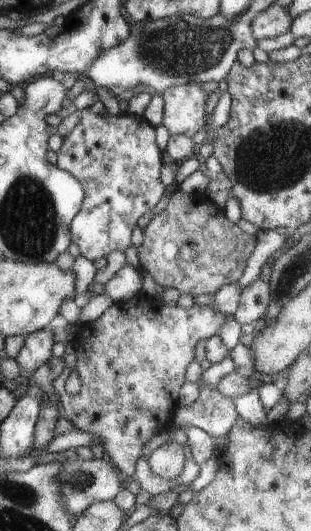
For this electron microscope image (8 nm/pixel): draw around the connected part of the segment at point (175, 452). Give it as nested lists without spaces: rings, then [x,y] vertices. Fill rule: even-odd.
[[[176,441],[159,445],[147,458],[153,474],[162,479],[173,480],[183,472],[187,446]]]

